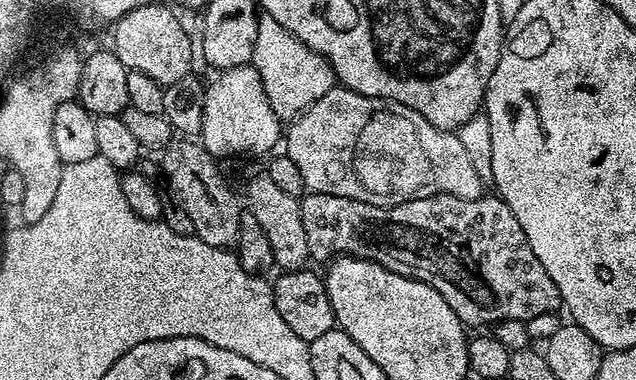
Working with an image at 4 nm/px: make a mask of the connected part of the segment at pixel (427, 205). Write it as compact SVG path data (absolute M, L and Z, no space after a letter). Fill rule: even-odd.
M309 193L301 199L303 229L307 232L309 258L313 261L316 261L316 259L332 261L343 255L353 255L357 259L370 259L372 263L383 265L383 269L391 269L391 273L399 273L403 277L423 281L427 285L431 285L431 289L435 289L435 293L439 293L439 297L443 297L443 301L447 301L447 305L451 305L455 317L459 317L459 321L469 329L481 329L484 328L481 327L484 323L492 325L504 319L523 319L528 321L531 317L539 317L539 313L556 312L562 306L562 301L555 281L551 281L551 277L547 277L547 269L543 269L543 265L539 265L539 257L535 257L535 249L531 249L531 245L527 241L527 233L523 233L523 225L519 225L515 213L511 213L511 209L501 198L492 198L464 199L454 195L432 195L415 201L407 201L403 205L380 207L379 205L367 205L363 201L355 201L347 197L335 197L327 193Z

